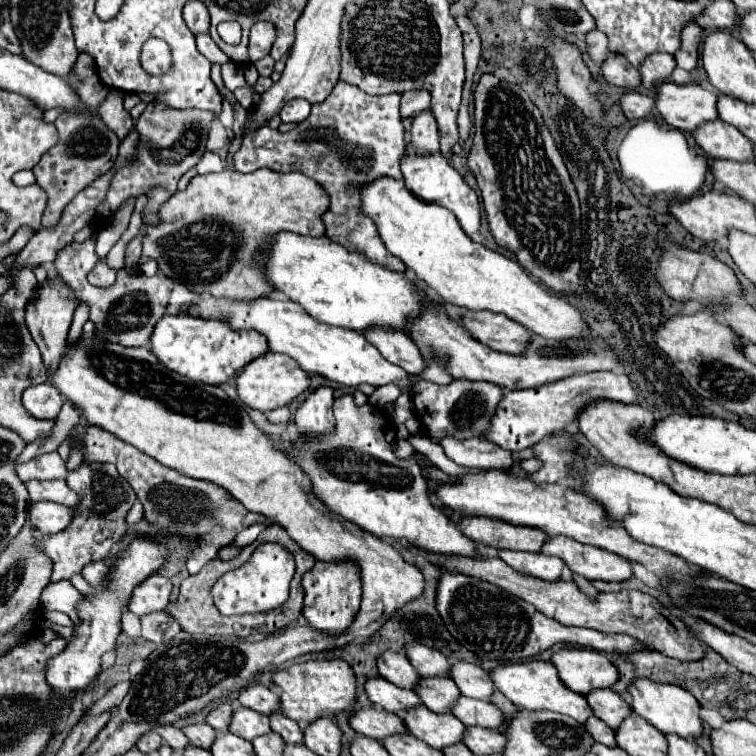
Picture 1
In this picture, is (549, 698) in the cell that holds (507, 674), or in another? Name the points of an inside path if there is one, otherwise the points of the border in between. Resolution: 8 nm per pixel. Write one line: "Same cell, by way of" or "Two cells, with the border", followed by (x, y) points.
Same cell, by way of (518, 672)

